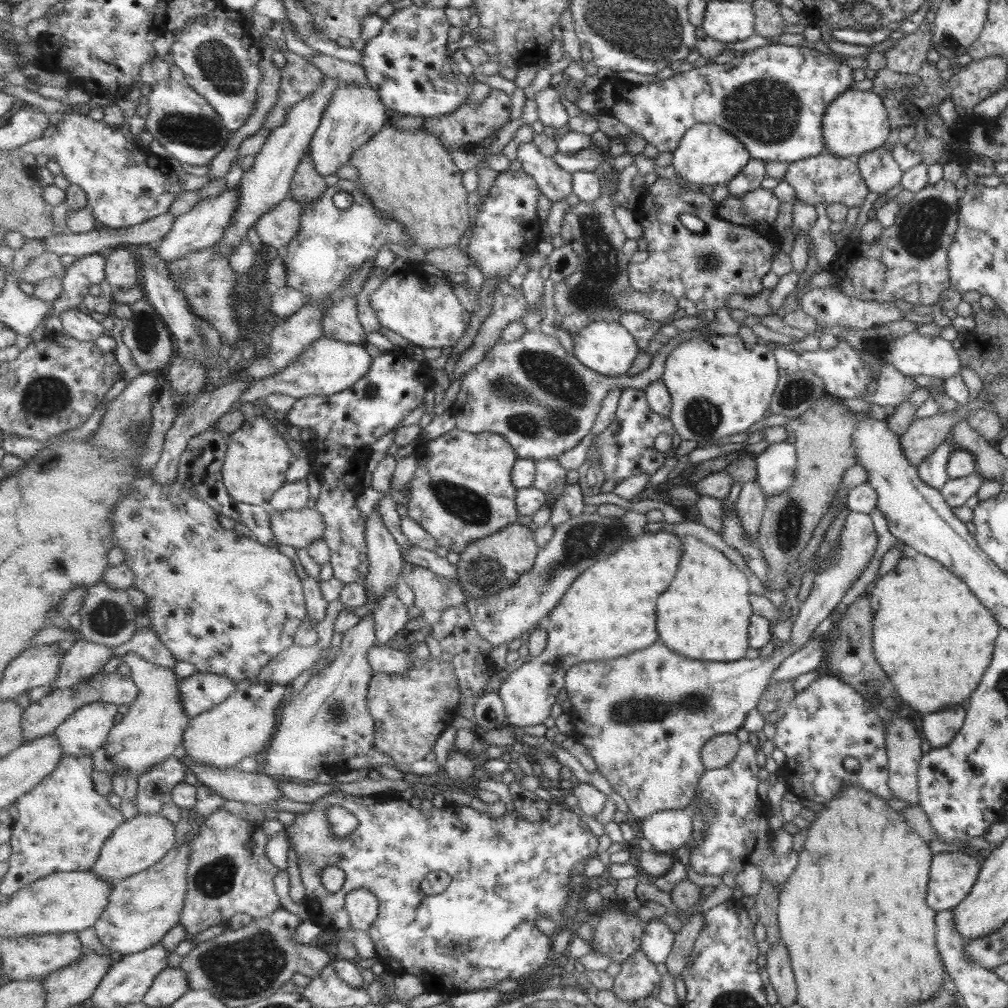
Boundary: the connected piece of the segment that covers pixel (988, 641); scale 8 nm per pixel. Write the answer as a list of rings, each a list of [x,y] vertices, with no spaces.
[[[920,553],[901,557],[894,570],[876,579],[869,588],[873,610],[873,652],[881,670],[892,680],[898,696],[918,712],[933,713],[969,700],[988,668],[1000,625],[966,583],[938,560]]]

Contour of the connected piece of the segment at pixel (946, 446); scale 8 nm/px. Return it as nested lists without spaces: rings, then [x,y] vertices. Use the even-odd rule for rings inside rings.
[[[950,438],[944,440],[943,444],[917,467],[922,482],[936,490],[940,490],[946,484],[949,479],[947,473],[948,458],[954,449],[954,444]]]

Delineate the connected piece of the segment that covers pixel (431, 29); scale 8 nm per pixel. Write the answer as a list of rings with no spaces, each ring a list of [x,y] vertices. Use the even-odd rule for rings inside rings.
[[[413,4],[395,10],[386,19],[380,36],[368,42],[364,68],[371,85],[382,95],[390,110],[408,115],[438,117],[454,114],[470,98],[470,84],[446,80],[444,68],[450,60],[450,28],[447,9]]]

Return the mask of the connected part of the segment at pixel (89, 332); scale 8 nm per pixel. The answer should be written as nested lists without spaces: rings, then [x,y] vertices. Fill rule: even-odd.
[[[79,308],[64,312],[61,320],[64,324],[64,333],[82,342],[96,342],[102,334],[108,334],[102,322],[98,322],[96,318],[85,314]]]

